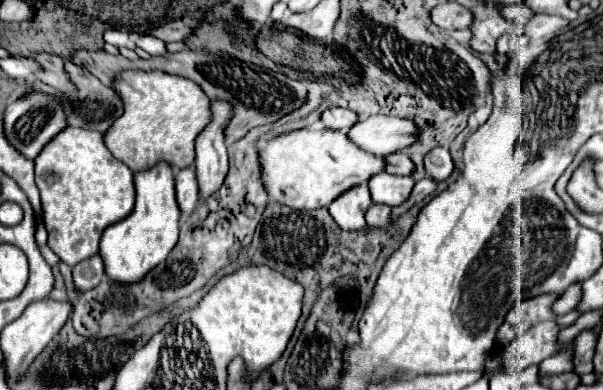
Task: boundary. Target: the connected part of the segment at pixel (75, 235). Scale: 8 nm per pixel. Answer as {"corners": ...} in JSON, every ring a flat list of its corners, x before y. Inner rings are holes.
{"corners":[[68,127,52,139,36,157,36,185,42,197,48,247,68,265,76,265,98,253,102,231,126,219,134,209,134,173,104,145,98,131]]}

